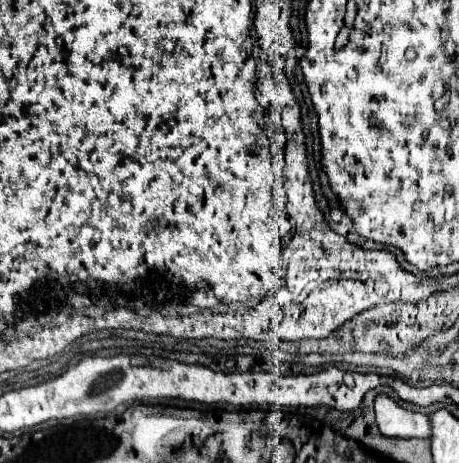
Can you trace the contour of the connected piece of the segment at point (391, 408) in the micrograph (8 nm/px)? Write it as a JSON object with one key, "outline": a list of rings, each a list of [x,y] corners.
{"outline":[[[375,397],[375,421],[385,437],[429,437],[429,417],[399,407],[391,397]]]}

